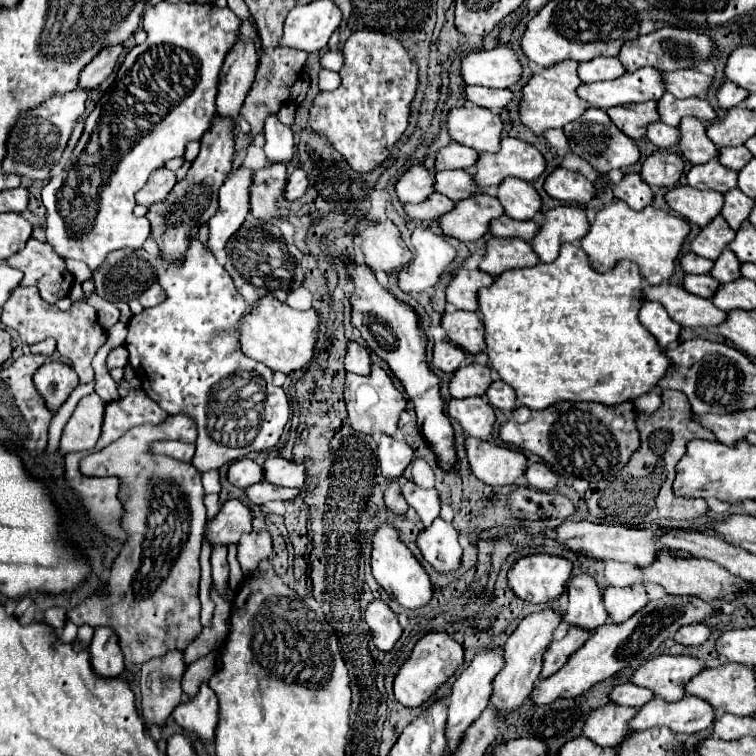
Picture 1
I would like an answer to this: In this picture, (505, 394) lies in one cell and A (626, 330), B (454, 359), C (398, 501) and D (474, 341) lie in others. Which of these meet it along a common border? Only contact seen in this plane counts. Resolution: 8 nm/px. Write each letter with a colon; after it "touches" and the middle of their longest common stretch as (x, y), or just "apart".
A: touches (513, 388)
B: apart
C: apart
D: apart

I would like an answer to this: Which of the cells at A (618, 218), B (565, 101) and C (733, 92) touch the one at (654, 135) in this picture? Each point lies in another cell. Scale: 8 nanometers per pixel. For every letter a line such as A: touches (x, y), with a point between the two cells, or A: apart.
A: apart
B: apart
C: apart

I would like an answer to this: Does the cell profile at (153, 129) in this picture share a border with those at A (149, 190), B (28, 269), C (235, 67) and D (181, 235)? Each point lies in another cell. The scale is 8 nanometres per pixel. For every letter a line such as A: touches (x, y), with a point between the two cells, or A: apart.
A: touches (146, 182)
B: touches (54, 250)
C: touches (222, 64)
D: touches (209, 127)

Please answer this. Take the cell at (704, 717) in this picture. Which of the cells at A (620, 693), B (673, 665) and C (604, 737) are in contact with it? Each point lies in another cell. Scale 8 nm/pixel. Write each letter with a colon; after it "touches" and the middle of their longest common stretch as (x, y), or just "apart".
A: touches (646, 702)
B: touches (669, 701)
C: touches (631, 719)

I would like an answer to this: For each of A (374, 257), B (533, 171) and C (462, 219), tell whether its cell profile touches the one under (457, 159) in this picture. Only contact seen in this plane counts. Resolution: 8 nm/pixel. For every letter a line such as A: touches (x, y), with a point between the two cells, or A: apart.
A: apart
B: touches (476, 161)
C: apart

